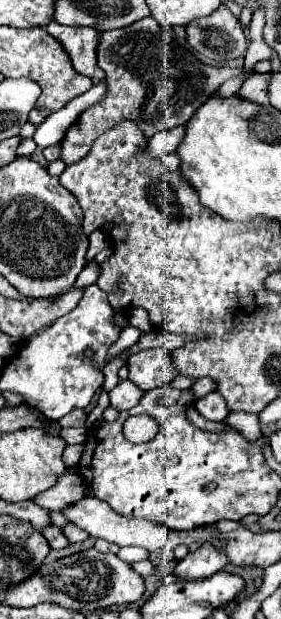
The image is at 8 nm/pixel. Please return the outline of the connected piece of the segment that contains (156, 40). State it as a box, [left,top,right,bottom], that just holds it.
[61,16,255,164]

